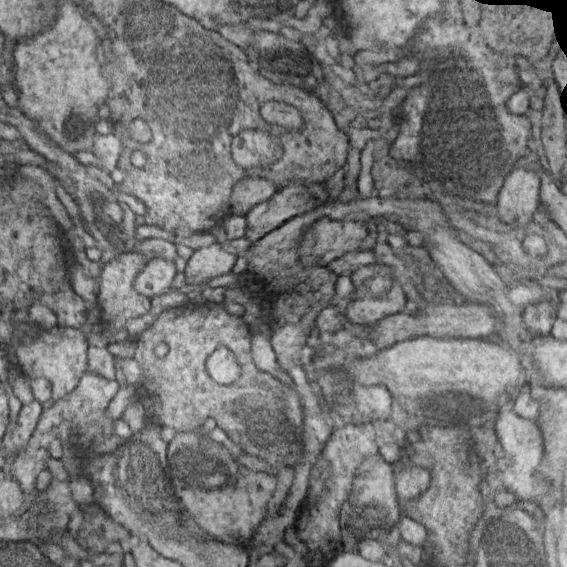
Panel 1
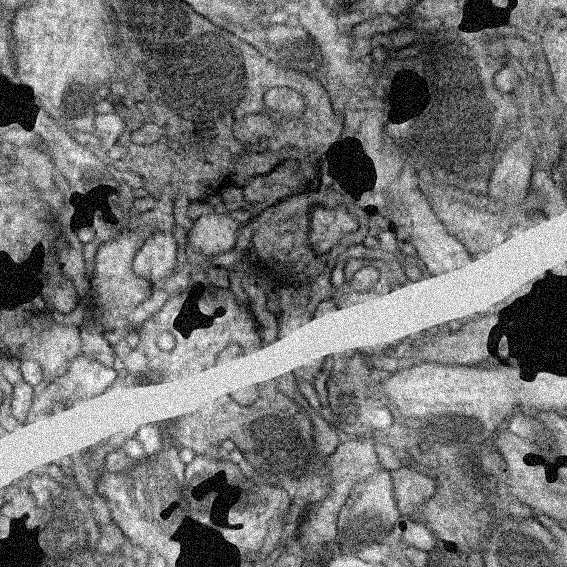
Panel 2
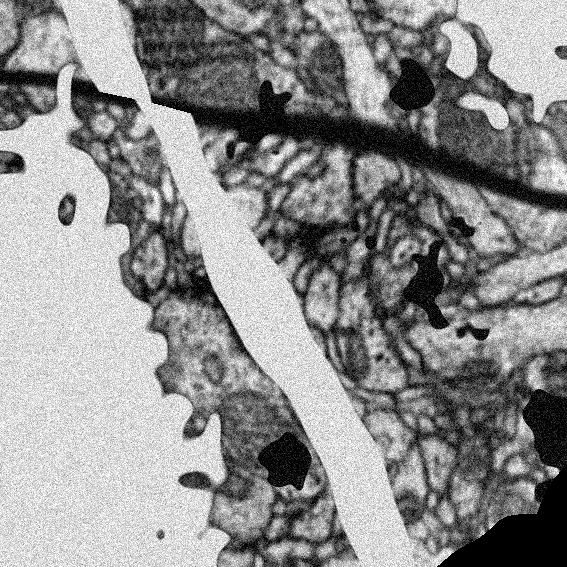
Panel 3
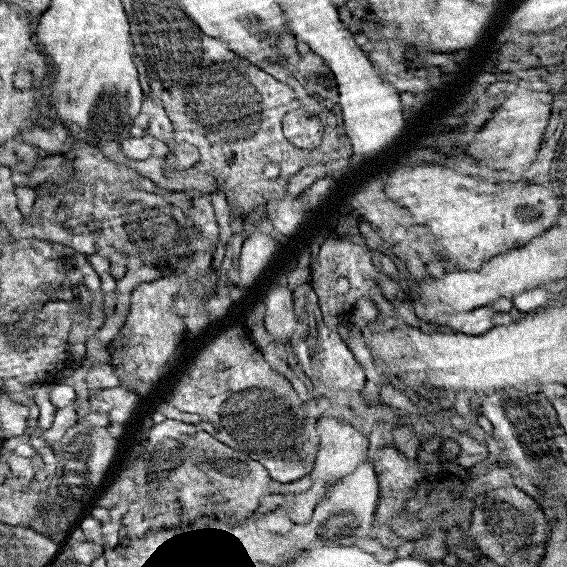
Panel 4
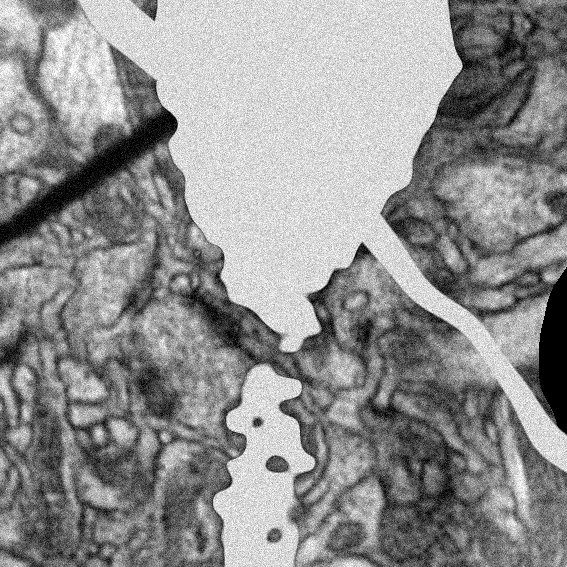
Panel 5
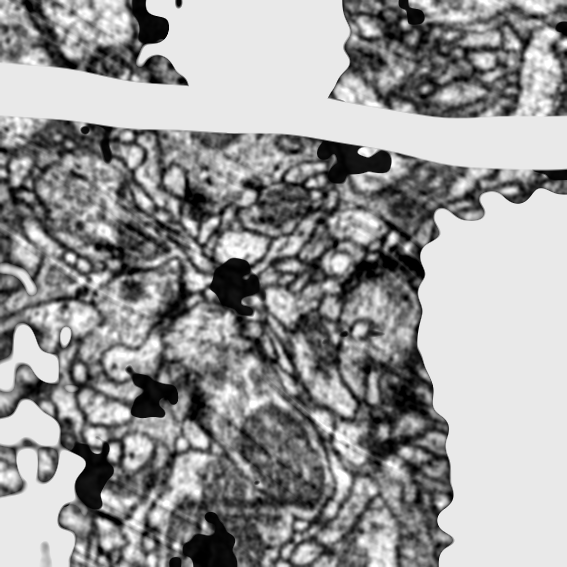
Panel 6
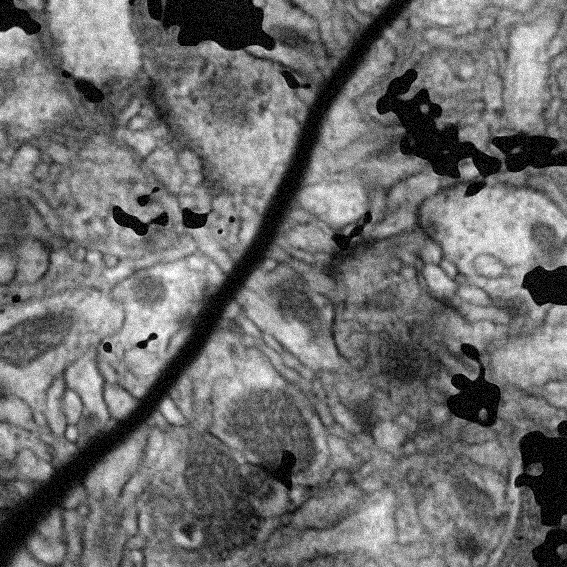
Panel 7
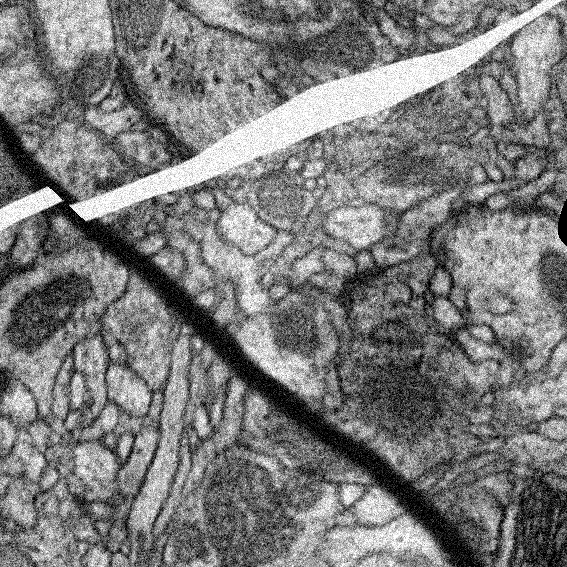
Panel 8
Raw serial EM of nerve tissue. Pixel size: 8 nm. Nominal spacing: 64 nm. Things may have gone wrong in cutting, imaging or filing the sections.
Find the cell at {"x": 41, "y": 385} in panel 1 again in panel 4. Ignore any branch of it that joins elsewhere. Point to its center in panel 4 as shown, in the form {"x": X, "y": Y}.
{"x": 62, "y": 394}

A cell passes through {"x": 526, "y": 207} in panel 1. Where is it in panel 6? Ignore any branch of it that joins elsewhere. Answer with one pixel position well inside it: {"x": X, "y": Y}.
{"x": 542, "y": 84}

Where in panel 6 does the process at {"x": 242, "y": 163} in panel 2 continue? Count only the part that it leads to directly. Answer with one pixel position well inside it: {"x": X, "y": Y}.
{"x": 298, "y": 175}

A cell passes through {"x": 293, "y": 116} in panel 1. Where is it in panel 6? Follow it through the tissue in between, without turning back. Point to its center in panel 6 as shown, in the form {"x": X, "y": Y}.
{"x": 292, "y": 145}

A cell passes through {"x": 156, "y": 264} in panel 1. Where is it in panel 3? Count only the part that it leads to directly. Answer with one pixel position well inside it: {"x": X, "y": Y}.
{"x": 150, "y": 263}

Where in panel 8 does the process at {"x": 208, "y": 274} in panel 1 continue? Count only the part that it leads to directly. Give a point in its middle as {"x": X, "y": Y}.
{"x": 239, "y": 223}

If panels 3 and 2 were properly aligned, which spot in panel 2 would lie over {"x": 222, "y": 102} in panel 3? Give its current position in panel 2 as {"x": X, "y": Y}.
{"x": 213, "y": 85}

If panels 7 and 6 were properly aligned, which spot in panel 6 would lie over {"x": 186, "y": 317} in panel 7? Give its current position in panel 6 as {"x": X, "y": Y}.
{"x": 165, "y": 311}

